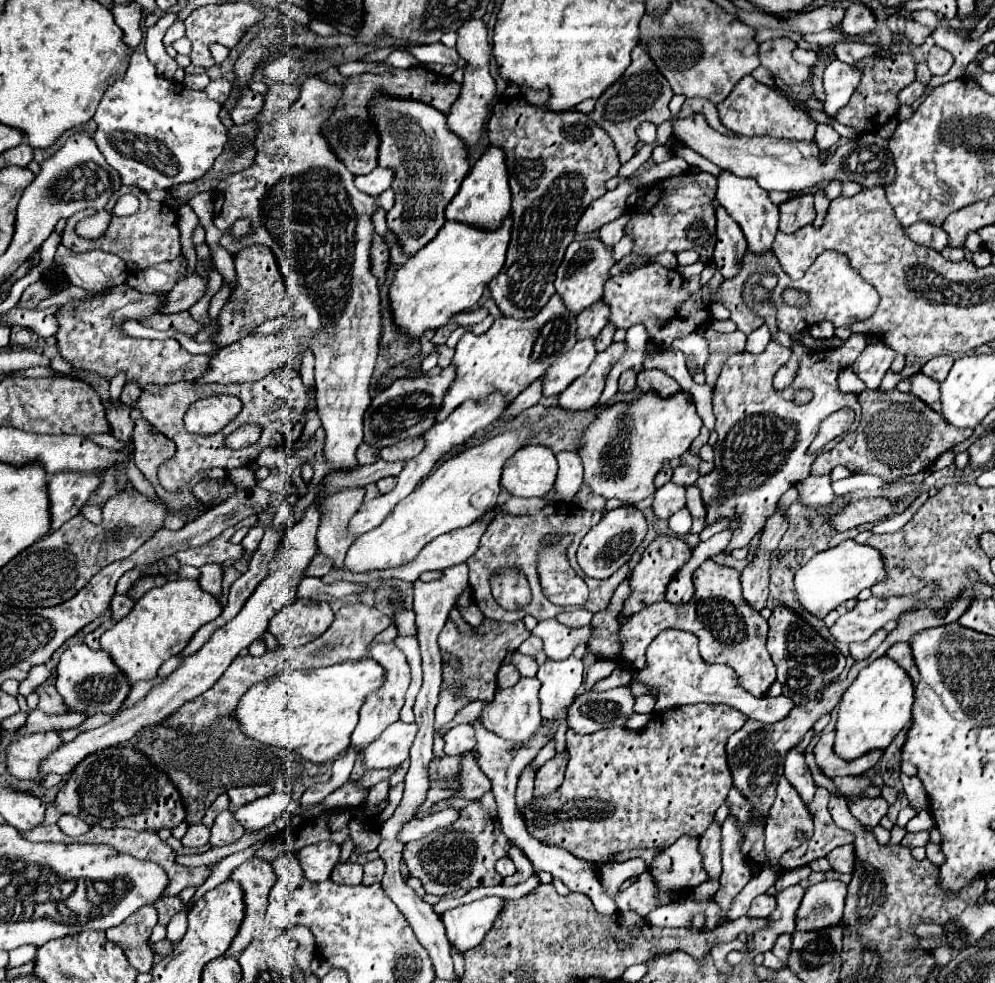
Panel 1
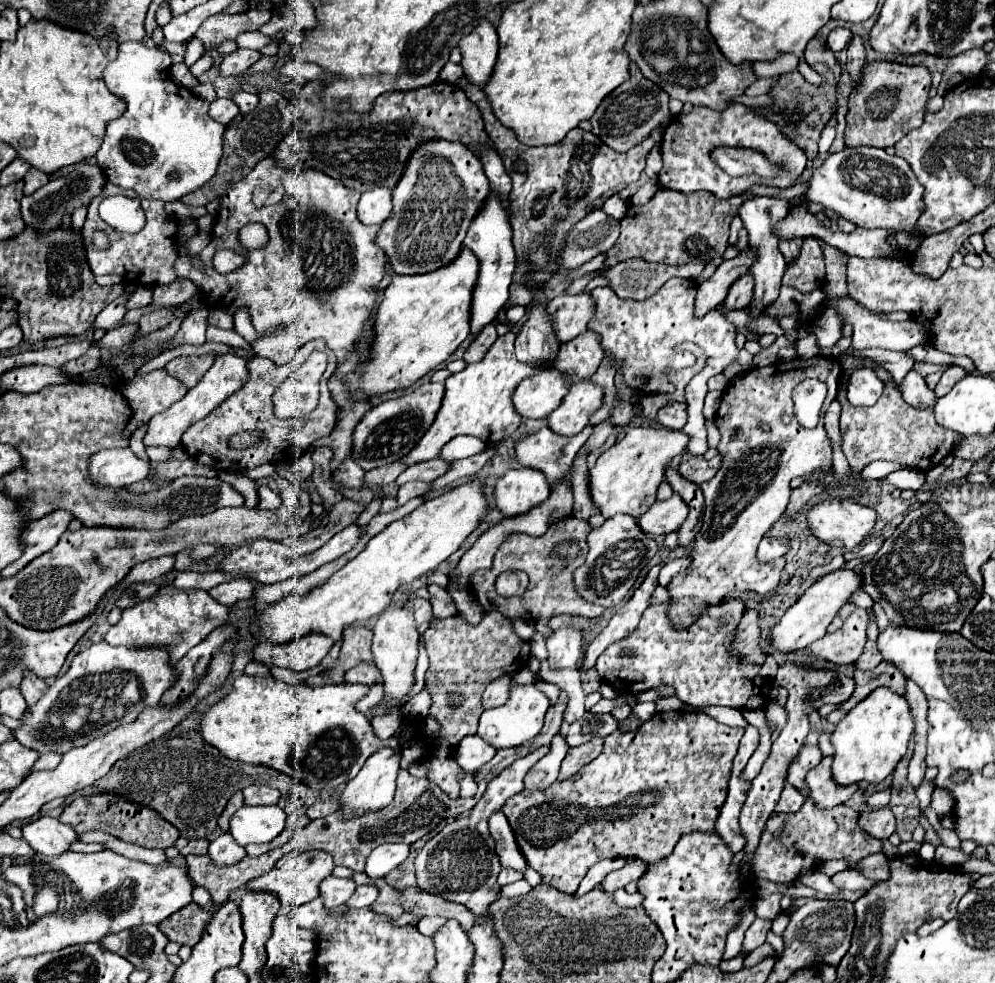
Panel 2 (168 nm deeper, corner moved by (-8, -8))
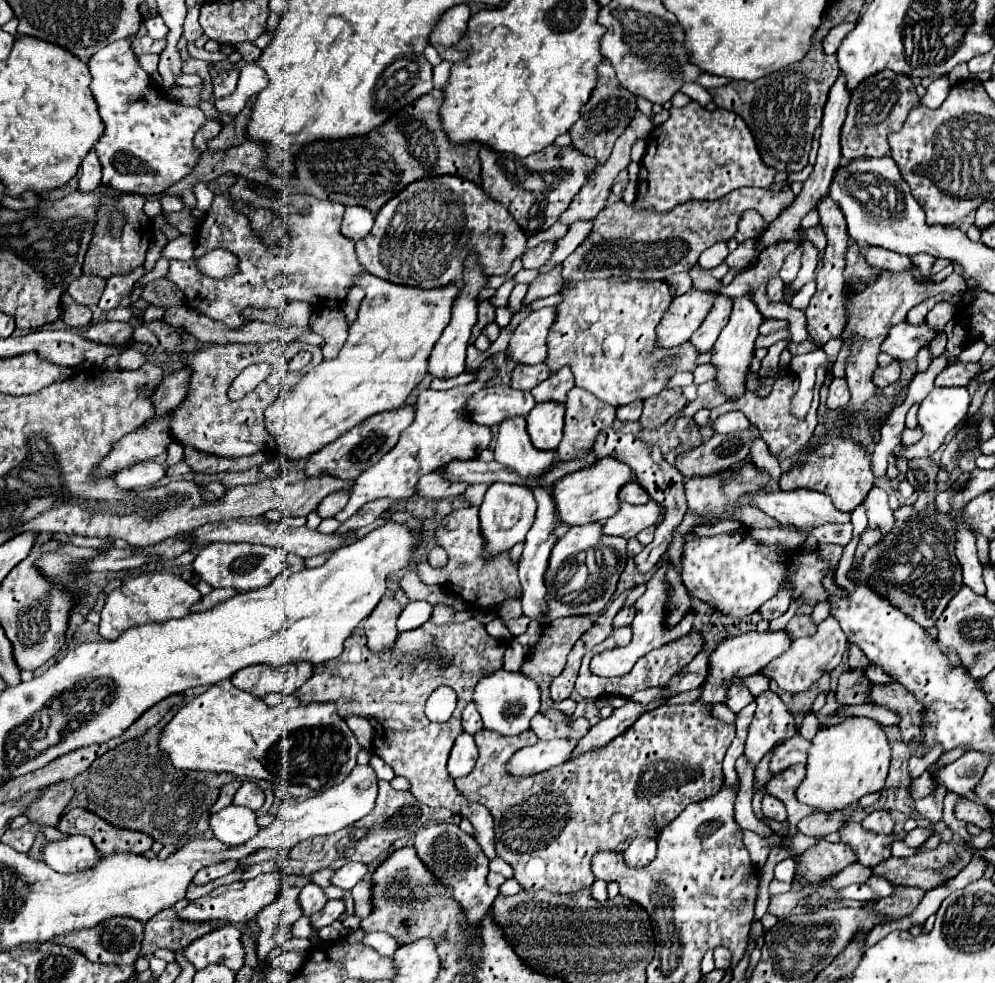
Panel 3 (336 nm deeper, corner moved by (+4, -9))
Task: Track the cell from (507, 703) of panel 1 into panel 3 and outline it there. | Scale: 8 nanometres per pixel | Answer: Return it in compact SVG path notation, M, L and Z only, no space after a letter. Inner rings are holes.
M498 669L490 677L484 677L474 689L474 701L482 715L484 729L494 731L498 735L520 735L530 727L530 719L540 711L540 689L534 681L524 677L522 673L510 673Z

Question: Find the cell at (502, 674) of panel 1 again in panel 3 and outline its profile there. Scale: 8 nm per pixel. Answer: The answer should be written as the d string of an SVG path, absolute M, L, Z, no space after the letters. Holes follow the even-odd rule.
M470 701L470 705L466 705L466 709L464 709L464 713L462 713L462 727L464 727L464 731L470 733L470 735L474 735L476 731L482 729L480 713L478 713L474 701Z

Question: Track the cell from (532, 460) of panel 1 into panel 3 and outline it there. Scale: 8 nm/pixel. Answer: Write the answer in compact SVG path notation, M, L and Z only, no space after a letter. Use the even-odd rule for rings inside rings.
M492 483L480 505L480 527L486 539L486 553L498 555L500 551L512 549L516 543L524 541L526 533L534 523L534 513L536 513L536 501L528 487L510 483Z

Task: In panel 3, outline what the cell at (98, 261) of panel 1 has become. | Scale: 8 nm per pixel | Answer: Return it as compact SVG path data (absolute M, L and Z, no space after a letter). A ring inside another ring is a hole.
M82 275L80 279L72 281L68 287L68 295L78 303L78 305L98 305L100 295L104 293L106 279L96 277L96 275Z

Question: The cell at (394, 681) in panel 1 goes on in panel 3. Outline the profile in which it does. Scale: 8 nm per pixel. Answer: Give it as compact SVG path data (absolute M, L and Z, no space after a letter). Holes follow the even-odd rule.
M382 599L376 605L374 613L370 613L370 617L366 617L364 621L368 649L372 649L374 653L382 653L394 647L394 641L398 639L396 621L400 613L402 613L402 607L396 599Z

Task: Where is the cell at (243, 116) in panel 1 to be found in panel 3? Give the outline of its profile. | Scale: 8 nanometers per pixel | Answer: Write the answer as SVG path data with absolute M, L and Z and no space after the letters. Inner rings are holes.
M222 71L214 77L214 97L222 99L234 93L238 83L238 71Z

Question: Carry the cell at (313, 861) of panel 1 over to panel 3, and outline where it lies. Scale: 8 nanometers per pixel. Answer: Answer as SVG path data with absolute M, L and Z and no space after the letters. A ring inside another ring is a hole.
M278 869L274 873L262 873L250 881L234 881L230 885L216 887L214 891L210 891L208 895L204 895L196 901L190 901L190 905L186 909L182 909L178 913L178 917L184 921L210 921L210 919L228 919L232 923L252 921L266 905L270 905L270 901L274 901L274 897L278 897L282 887L286 887L282 869Z

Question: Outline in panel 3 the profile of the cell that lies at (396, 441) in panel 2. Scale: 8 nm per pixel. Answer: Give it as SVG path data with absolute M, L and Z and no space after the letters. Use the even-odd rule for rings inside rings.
M414 403L412 405L404 405L402 409L392 409L392 411L368 417L366 421L362 421L362 425L356 425L354 429L350 429L350 433L344 433L342 437L338 437L336 441L332 441L324 449L320 449L318 453L310 455L310 459L306 463L306 475L308 477L316 477L316 475L326 471L326 473L336 475L340 479L356 481L356 477L362 471L366 471L370 465L374 465L390 449L394 449L394 445L398 443L400 433L406 427L410 427L412 421L414 421Z

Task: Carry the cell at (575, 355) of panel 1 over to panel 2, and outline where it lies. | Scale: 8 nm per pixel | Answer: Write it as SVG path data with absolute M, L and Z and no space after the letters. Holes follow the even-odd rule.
M544 370L522 380L512 392L512 404L522 418L546 418L570 390L554 370Z

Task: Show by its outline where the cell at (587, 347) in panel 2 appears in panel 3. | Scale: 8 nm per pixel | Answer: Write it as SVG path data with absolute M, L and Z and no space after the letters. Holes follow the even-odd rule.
M558 369L558 373L550 373L546 381L532 389L536 401L558 401L564 403L568 391L574 387L574 375L570 369Z

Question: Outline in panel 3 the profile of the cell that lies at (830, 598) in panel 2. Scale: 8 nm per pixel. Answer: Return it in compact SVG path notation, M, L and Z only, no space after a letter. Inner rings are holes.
M786 629L780 631L750 631L736 637L730 637L728 641L720 643L716 651L710 657L710 671L708 671L708 687L704 687L700 699L702 703L724 703L726 701L726 687L722 683L732 677L746 677L752 673L758 673L762 667L766 667L774 657L780 657L786 649L790 649L792 637Z

